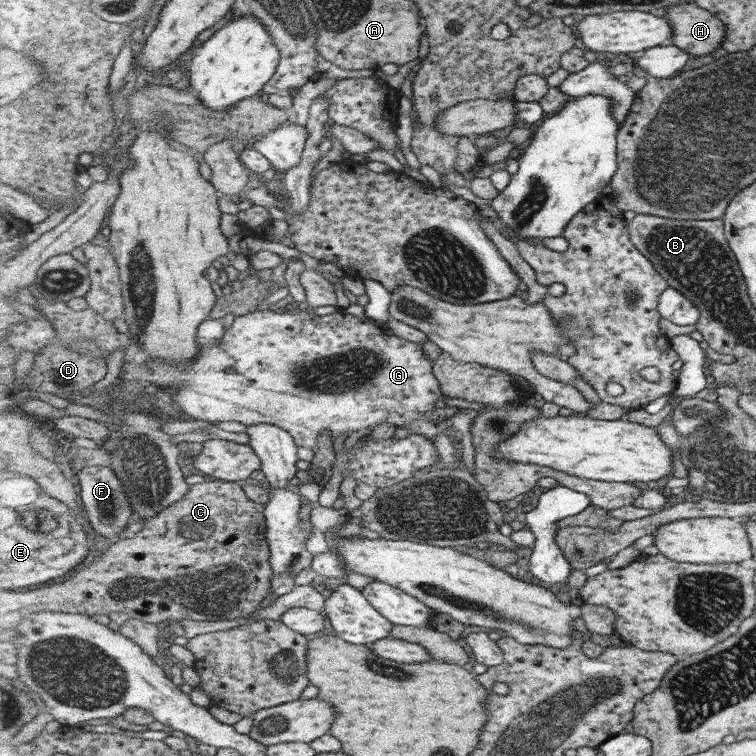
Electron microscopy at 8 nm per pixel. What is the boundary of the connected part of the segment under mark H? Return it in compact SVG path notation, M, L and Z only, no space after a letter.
M679 3L665 11L665 18L674 26L673 45L685 50L695 57L709 56L722 46L728 36L727 25L715 13L698 5L697 3Z

